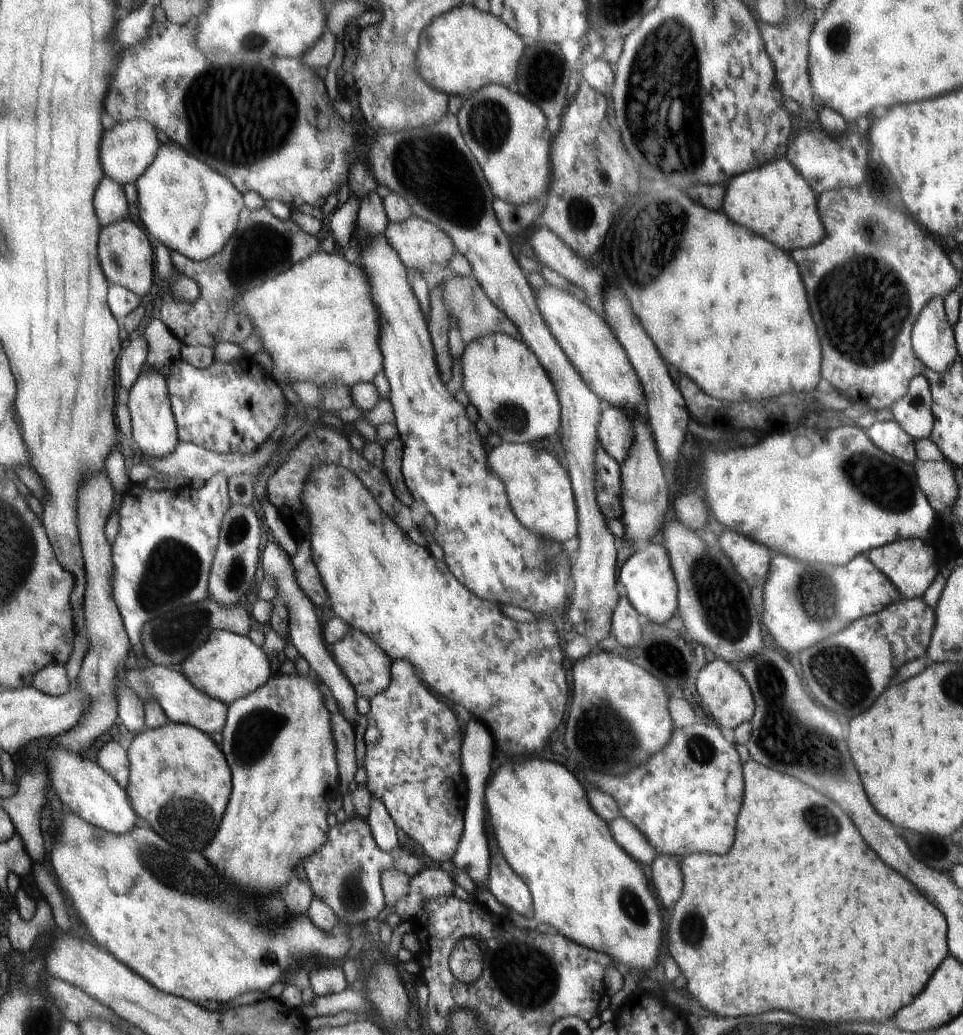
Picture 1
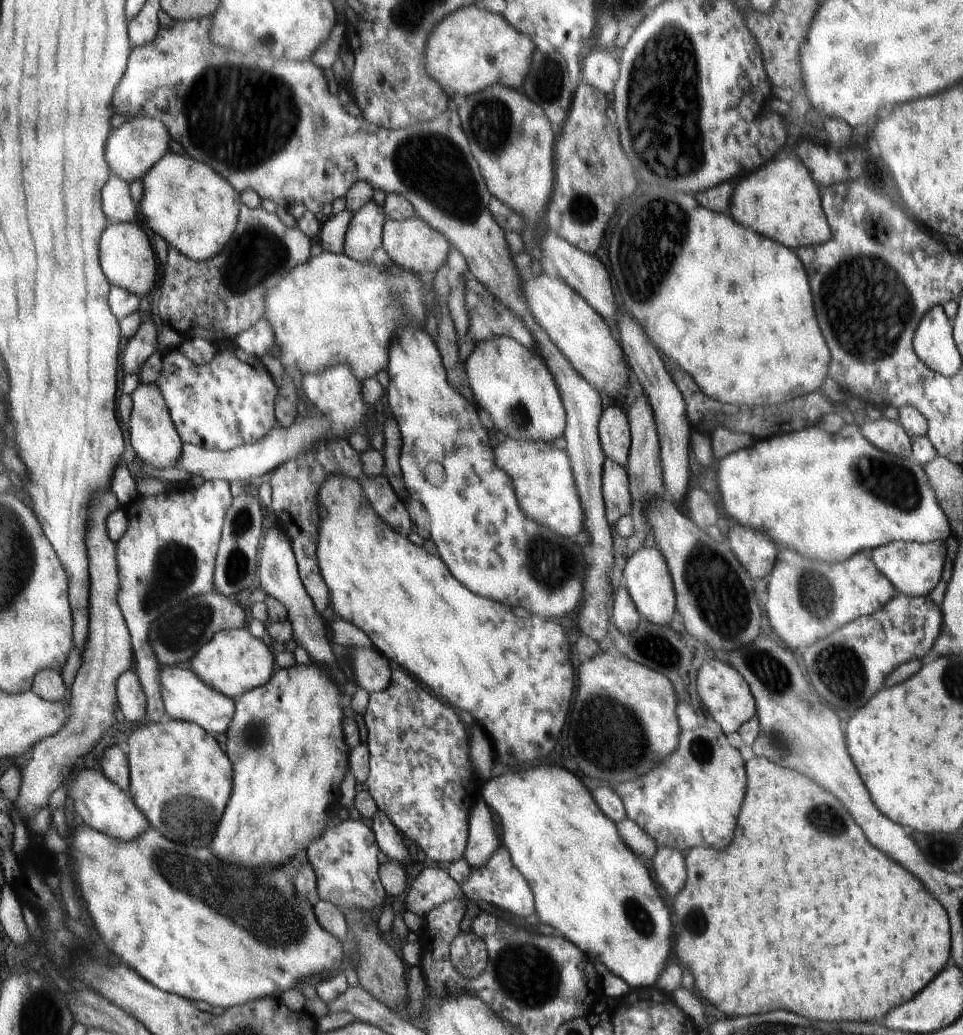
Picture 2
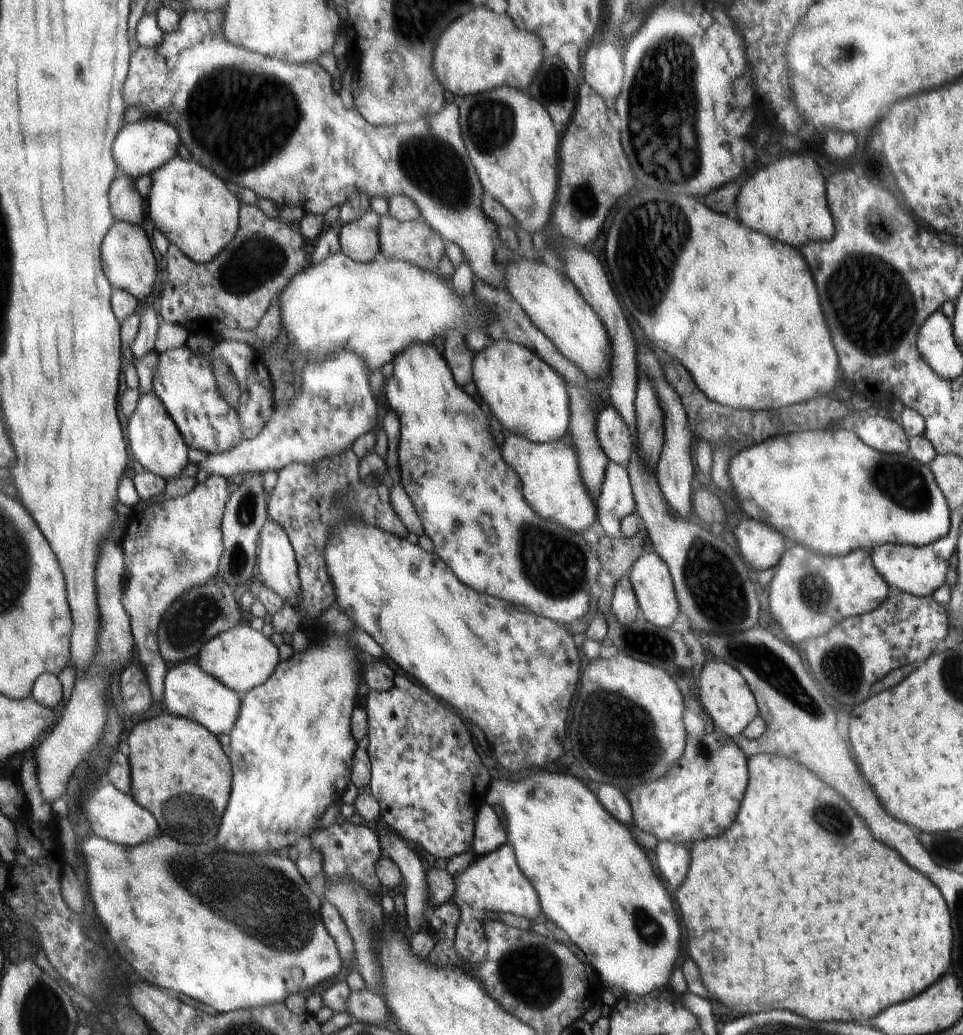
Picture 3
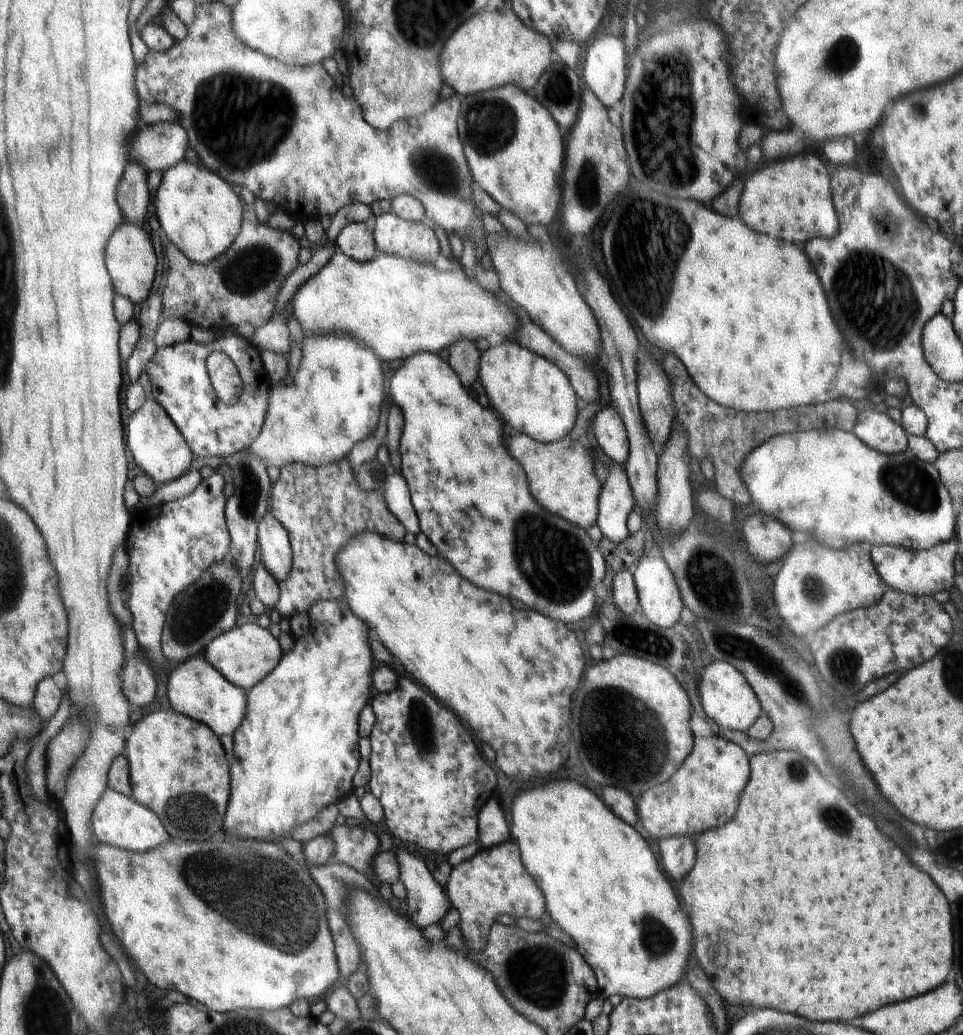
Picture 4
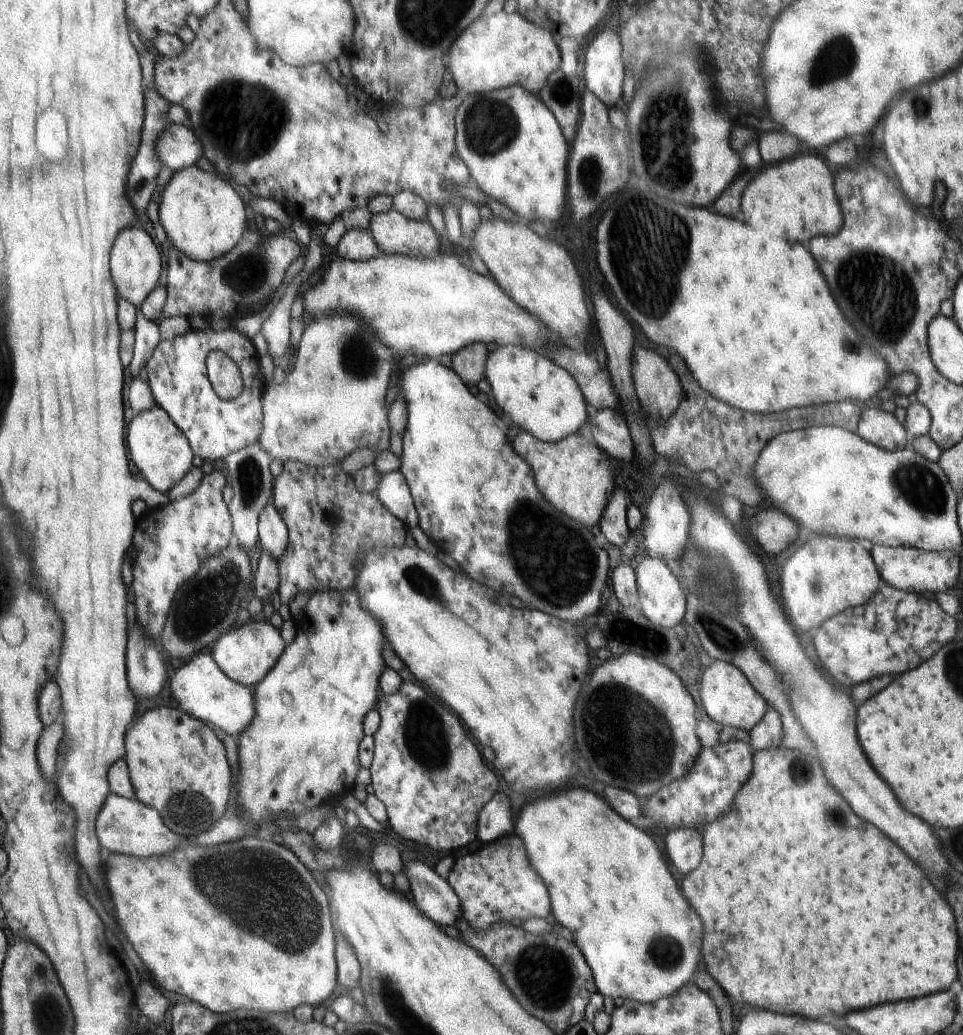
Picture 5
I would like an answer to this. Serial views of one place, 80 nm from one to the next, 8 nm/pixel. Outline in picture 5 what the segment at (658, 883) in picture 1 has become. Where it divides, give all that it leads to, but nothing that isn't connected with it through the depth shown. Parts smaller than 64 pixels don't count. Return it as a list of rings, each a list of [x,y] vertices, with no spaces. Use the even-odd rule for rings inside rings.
[[[670,828],[664,844],[668,859],[672,860],[672,869],[682,878],[692,873],[696,866],[700,864],[704,852],[702,846],[703,838],[701,831],[690,828]]]

